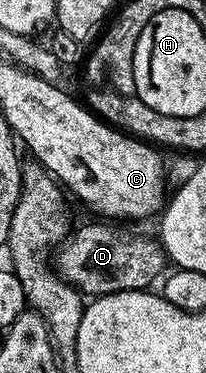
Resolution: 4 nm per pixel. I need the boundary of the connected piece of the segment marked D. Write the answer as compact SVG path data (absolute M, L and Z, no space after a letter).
M109 221L89 223L72 232L64 243L56 248L57 263L55 270L65 282L77 288L85 297L110 295L116 291L143 291L152 288L153 282L160 280L167 271L167 256L156 238L148 239L145 235L132 235L129 231L120 231L117 226Z

